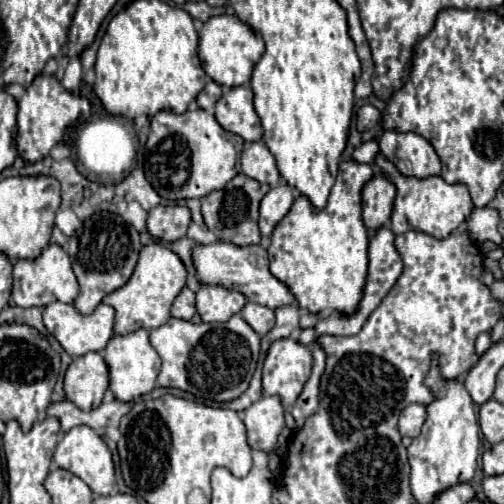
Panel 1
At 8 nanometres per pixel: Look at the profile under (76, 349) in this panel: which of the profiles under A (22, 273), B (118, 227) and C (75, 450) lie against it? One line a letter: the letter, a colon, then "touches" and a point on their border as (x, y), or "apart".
A: touches (58, 300)
B: touches (85, 314)
C: apart

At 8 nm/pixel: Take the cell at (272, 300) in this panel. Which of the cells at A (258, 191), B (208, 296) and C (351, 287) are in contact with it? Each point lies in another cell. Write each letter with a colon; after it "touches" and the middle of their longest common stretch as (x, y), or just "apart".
A: touches (239, 244)
B: touches (227, 288)
C: touches (275, 276)

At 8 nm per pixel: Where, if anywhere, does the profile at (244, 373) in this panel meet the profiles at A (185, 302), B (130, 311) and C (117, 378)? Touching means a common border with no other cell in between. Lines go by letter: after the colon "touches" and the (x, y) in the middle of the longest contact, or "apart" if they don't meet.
A: touches (180, 318)
B: touches (161, 325)
C: touches (158, 355)

